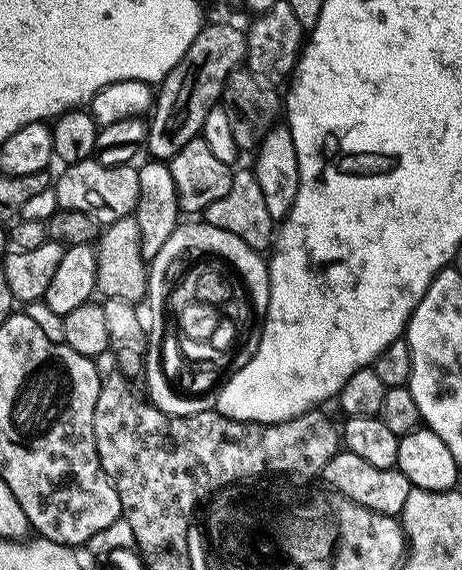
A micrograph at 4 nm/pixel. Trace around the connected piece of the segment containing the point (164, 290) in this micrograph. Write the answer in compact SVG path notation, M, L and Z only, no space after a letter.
M204 220L185 221L175 228L175 232L171 232L170 238L163 243L163 248L159 248L159 252L155 252L155 256L148 259L149 283L143 299L143 306L146 306L153 314L159 313L160 310L164 311L171 293L169 269L181 257L189 256L192 250L195 250L199 256L203 256L206 250L210 250L214 259L229 263L237 271L238 278L245 283L245 289L249 292L254 315L263 316L267 312L267 304L271 300L271 280L269 279L271 266L266 255L260 250L243 244L243 240L239 240L239 236L234 236L232 232L223 232L223 228L215 228Z

